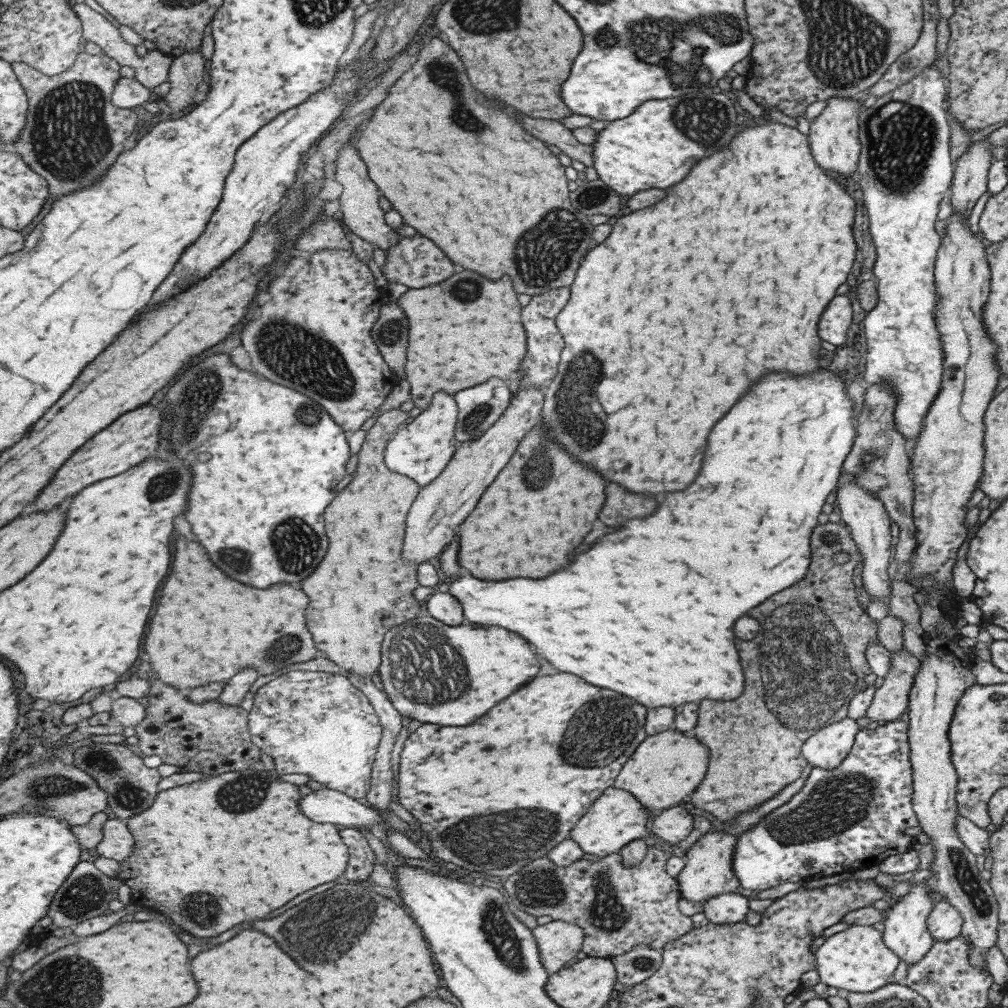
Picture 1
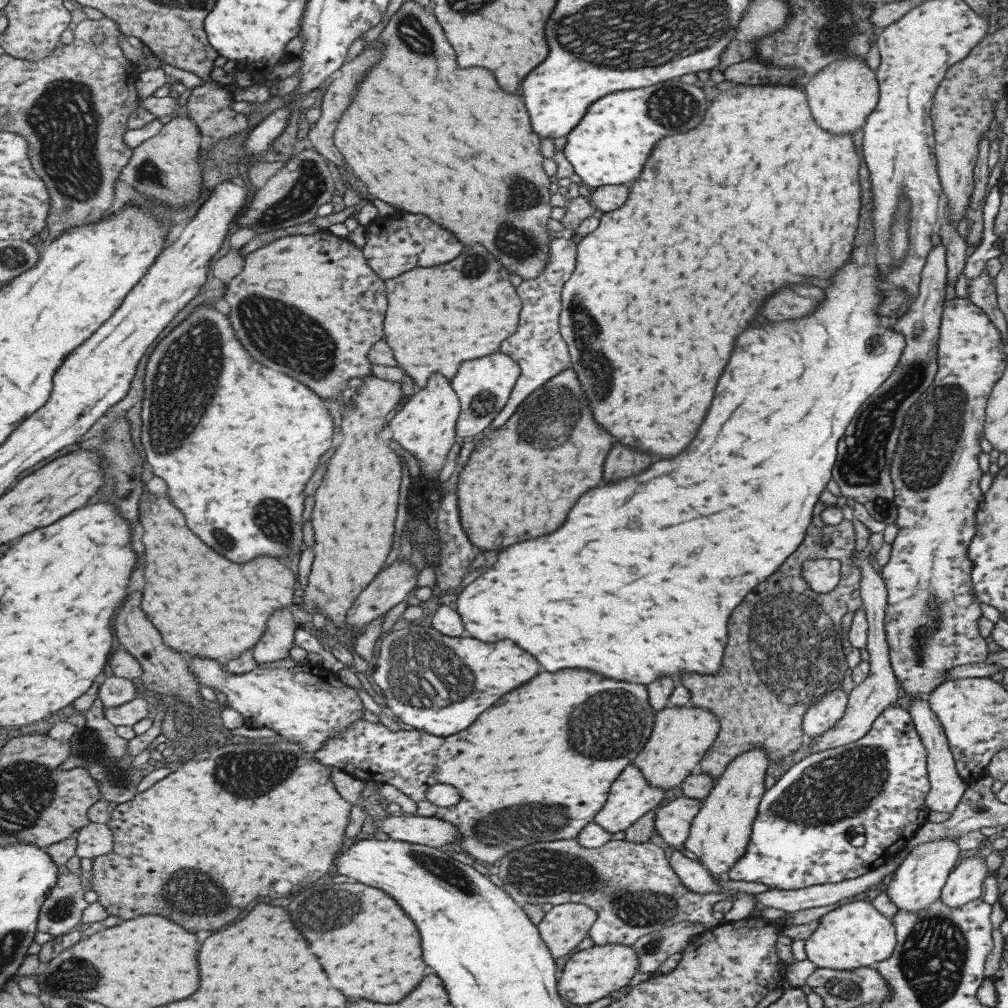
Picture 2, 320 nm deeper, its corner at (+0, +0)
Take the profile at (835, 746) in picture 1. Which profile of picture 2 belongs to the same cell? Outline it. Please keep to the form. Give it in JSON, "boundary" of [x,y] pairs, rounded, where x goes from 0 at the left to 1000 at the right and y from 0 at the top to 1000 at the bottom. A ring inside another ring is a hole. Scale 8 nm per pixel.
{"boundary":[[[834,682],[817,688],[797,707],[796,726],[800,733],[813,731],[837,709],[840,691]]]}

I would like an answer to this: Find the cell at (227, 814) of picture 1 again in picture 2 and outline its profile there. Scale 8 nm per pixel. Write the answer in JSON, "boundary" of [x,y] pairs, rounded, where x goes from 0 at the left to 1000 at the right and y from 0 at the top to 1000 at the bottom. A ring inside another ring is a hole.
{"boundary":[[[251,734],[227,737],[220,741],[205,741],[195,747],[190,753],[182,757],[166,772],[159,774],[139,786],[122,798],[116,798],[111,805],[111,813],[107,818],[114,831],[110,846],[91,852],[91,872],[87,874],[90,882],[97,887],[97,895],[110,909],[120,909],[122,913],[130,913],[144,907],[160,907],[164,911],[172,911],[172,915],[184,919],[188,925],[199,925],[199,923],[215,923],[223,917],[231,915],[231,903],[243,903],[247,905],[251,901],[251,895],[255,891],[281,891],[291,885],[297,885],[301,879],[316,873],[324,865],[331,865],[334,848],[340,841],[342,828],[349,814],[350,798],[344,796],[332,782],[328,774],[330,764],[323,758],[314,755],[310,748],[301,744],[300,738],[281,734],[276,737],[257,738]]]}

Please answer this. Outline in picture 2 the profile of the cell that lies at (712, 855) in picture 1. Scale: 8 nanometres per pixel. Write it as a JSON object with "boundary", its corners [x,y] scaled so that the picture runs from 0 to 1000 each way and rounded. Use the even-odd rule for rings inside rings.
{"boundary":[[[749,741],[724,754],[708,775],[703,788],[695,794],[694,804],[686,814],[678,841],[689,847],[693,855],[709,867],[721,866],[726,857],[739,845],[744,821],[759,786],[757,774],[761,764],[762,750]]]}

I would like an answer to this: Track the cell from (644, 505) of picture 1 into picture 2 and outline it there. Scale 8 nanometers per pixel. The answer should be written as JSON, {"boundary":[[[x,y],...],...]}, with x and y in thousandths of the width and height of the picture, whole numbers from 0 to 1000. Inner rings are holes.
{"boundary":[[[608,440],[600,454],[600,460],[598,460],[598,476],[608,478],[614,474],[628,472],[630,468],[640,466],[646,458],[648,458],[648,454],[644,454],[642,450],[630,448],[624,442]]]}

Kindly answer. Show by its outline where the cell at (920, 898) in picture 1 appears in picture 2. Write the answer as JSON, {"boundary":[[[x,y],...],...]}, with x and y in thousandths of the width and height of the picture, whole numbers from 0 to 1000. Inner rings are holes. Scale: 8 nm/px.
{"boundary":[[[941,830],[921,836],[910,836],[904,840],[887,863],[886,870],[882,871],[881,876],[878,876],[878,885],[882,893],[890,901],[903,906],[911,906],[911,903],[926,897],[933,889],[934,880],[949,855],[949,847],[951,847],[951,841]]]}

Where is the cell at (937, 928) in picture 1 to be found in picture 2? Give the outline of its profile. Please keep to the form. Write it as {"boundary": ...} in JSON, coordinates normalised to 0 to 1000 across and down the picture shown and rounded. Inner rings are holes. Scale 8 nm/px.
{"boundary":[[[964,849],[954,852],[940,867],[933,883],[933,892],[947,901],[974,889],[973,877],[980,869],[976,851]]]}

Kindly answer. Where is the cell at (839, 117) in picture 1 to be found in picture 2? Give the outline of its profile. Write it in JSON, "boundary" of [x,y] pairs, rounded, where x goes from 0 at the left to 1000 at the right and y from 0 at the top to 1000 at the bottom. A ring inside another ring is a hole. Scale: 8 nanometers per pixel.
{"boundary":[[[838,55],[824,62],[798,82],[798,93],[805,115],[813,127],[826,133],[844,133],[858,123],[871,98],[871,81],[866,69],[852,57]]]}

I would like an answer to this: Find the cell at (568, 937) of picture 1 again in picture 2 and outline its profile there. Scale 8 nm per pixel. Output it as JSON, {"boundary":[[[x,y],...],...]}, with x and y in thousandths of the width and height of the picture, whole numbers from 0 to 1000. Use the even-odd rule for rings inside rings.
{"boundary":[[[563,895],[548,899],[533,916],[547,950],[564,946],[589,916],[592,906],[582,898]]]}

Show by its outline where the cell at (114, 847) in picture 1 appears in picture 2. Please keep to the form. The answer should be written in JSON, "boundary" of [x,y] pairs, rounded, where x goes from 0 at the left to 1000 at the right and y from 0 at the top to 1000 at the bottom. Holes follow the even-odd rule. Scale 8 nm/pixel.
{"boundary":[[[90,815],[74,825],[76,849],[93,852],[111,845],[114,831],[107,817]]]}

